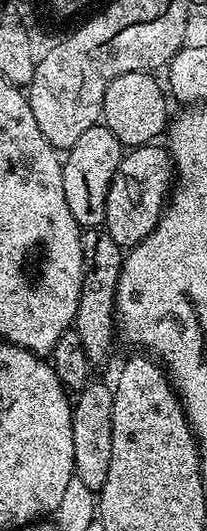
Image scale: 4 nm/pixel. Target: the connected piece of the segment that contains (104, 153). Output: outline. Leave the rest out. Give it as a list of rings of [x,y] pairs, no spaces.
[[[94,124],[73,146],[66,149],[63,160],[63,185],[65,202],[69,202],[69,211],[79,223],[80,229],[102,228],[105,222],[105,198],[109,194],[109,182],[121,162],[125,148],[118,138],[107,129],[106,124]]]

